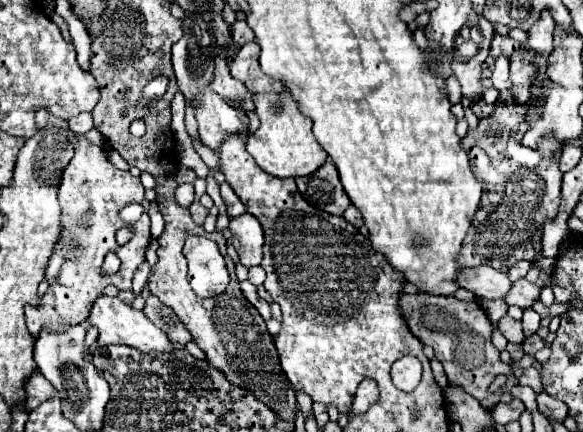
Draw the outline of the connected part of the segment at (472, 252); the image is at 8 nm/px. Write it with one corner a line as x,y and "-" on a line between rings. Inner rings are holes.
502,90
496,108
492,116
482,118
478,128
470,128
466,138
462,138
462,148
470,158
472,172
474,176
482,182
482,200
480,206
472,218
472,226
468,228
468,234
462,242
462,250
458,254
458,264
472,268
480,264
488,264
500,272
506,272
510,266
514,266
518,260
534,260
534,248
532,248
532,234
536,232
538,224
544,224
548,218
554,218
558,214
558,204
560,204
560,184
562,184
562,172
558,170
558,154
552,154
554,146
560,150
560,142
552,140
540,140
538,148
524,148
520,144
520,138
526,134
528,124
526,124
526,114
528,114
528,104
518,104
512,98
512,90
-
494,132
500,132
498,138
494,138

